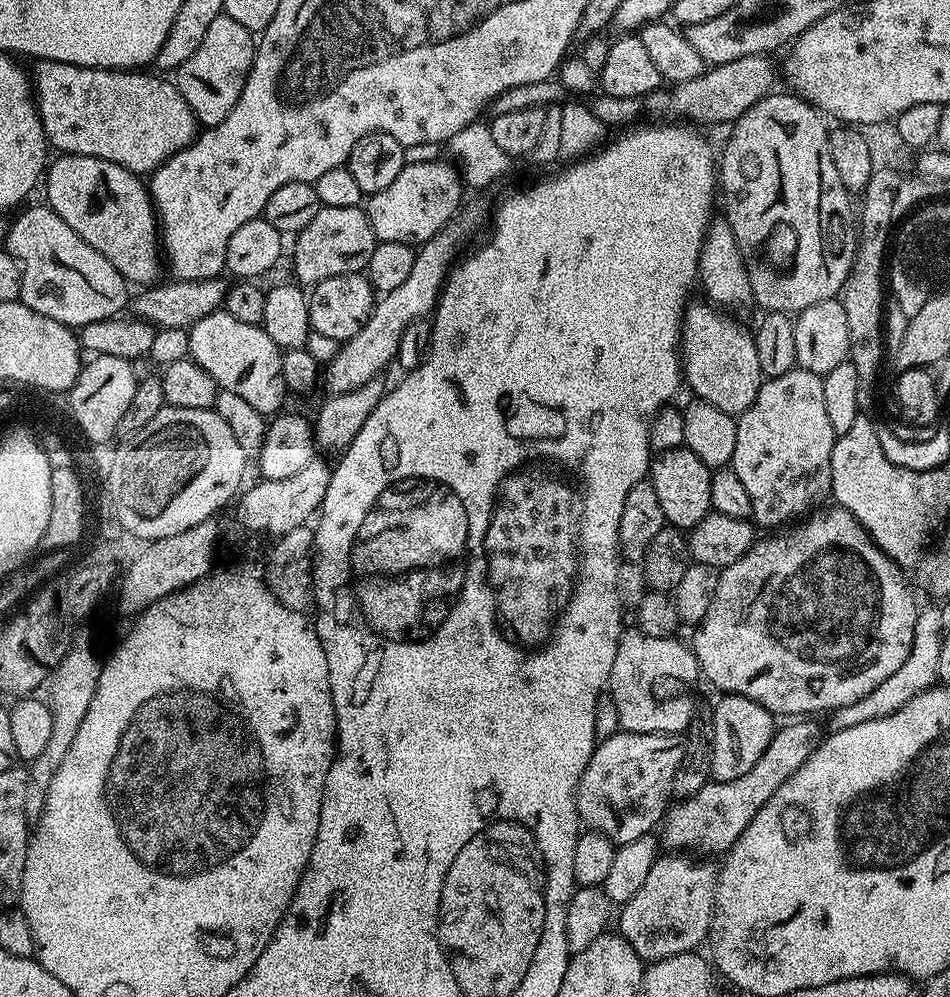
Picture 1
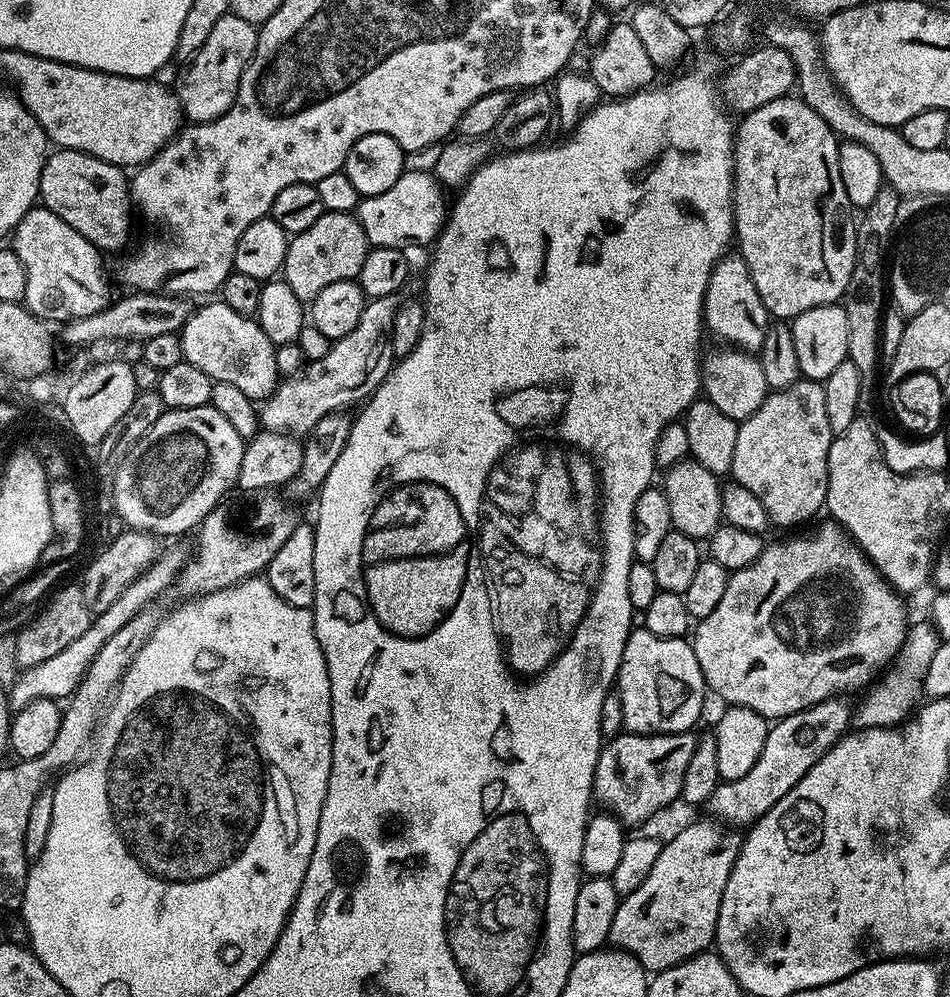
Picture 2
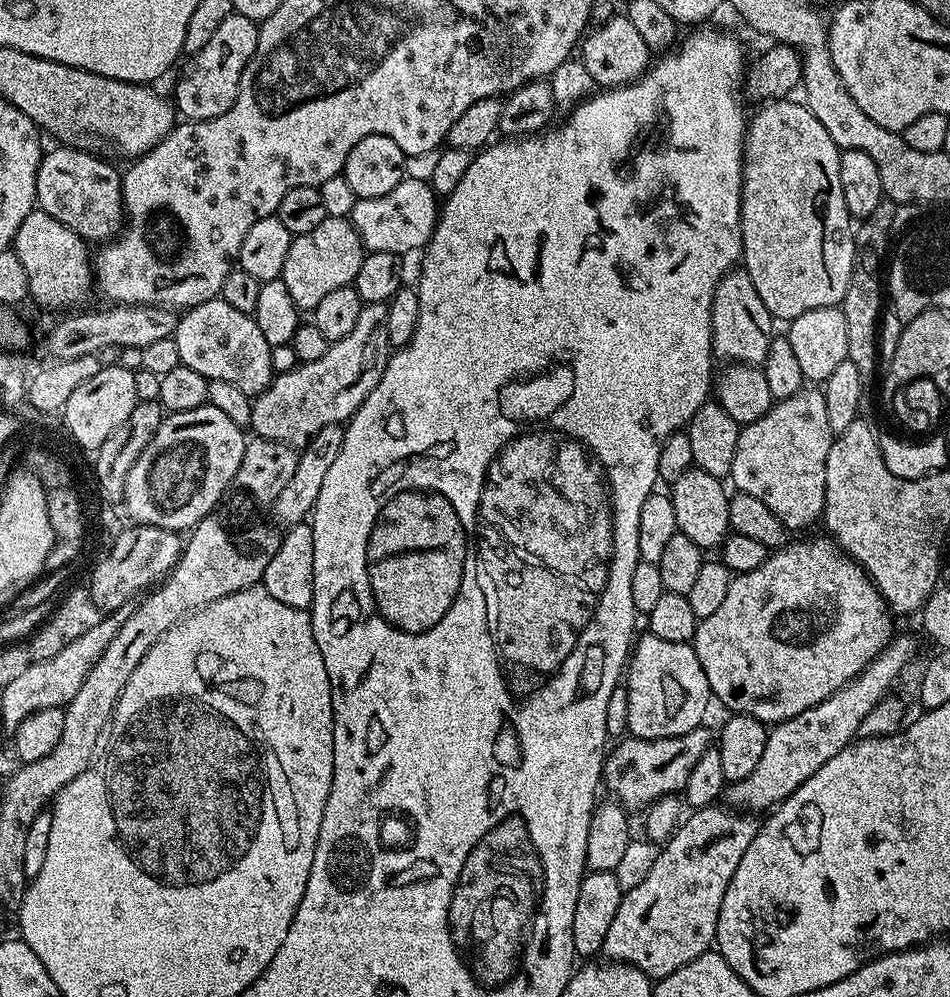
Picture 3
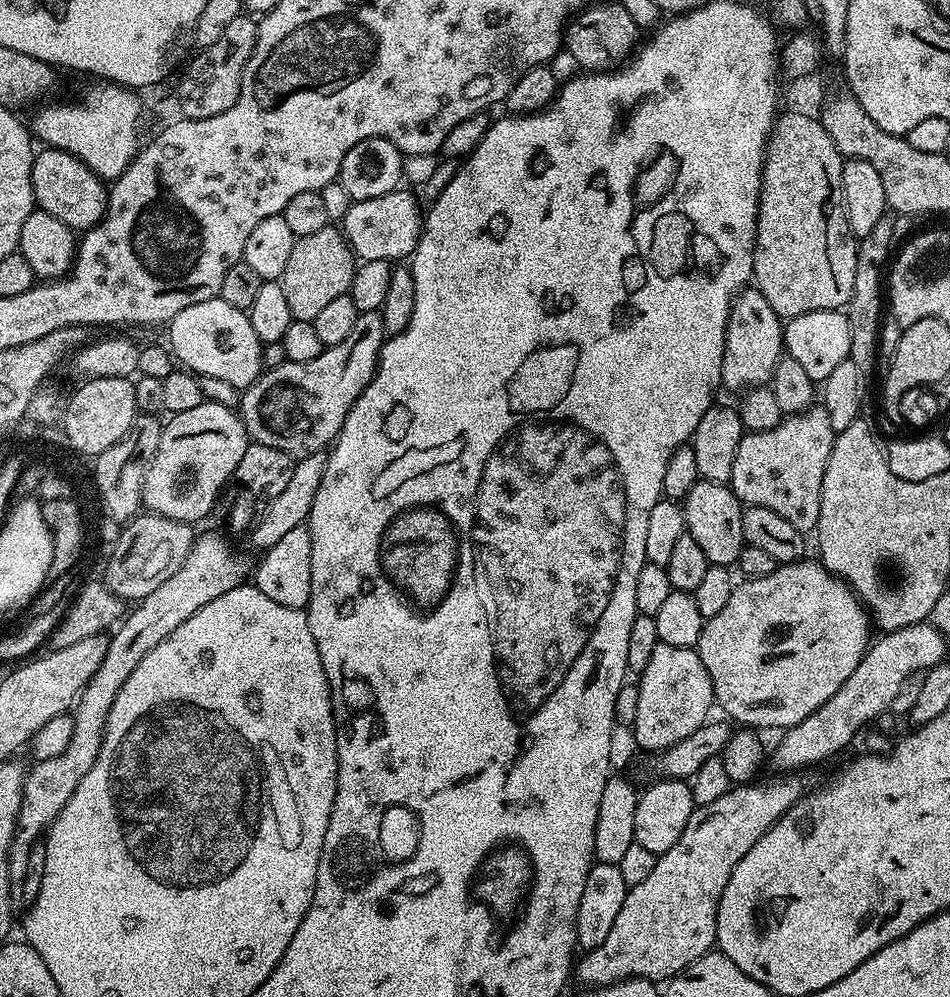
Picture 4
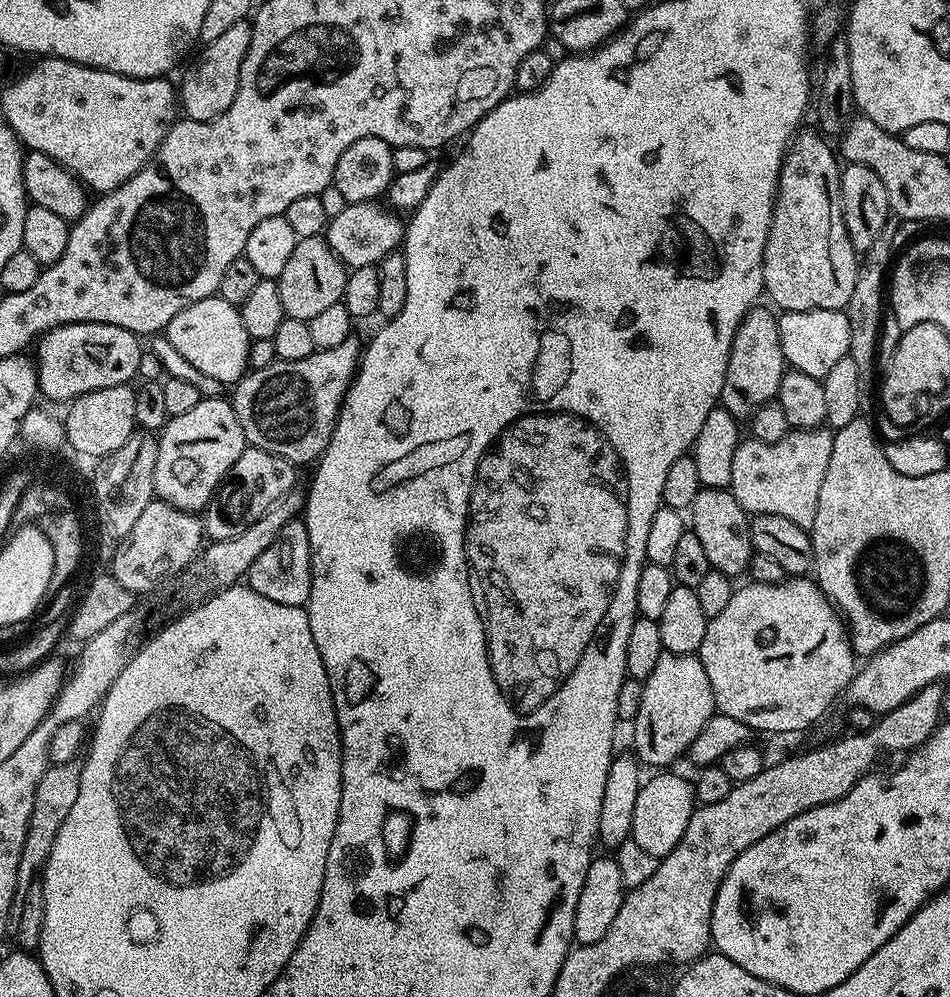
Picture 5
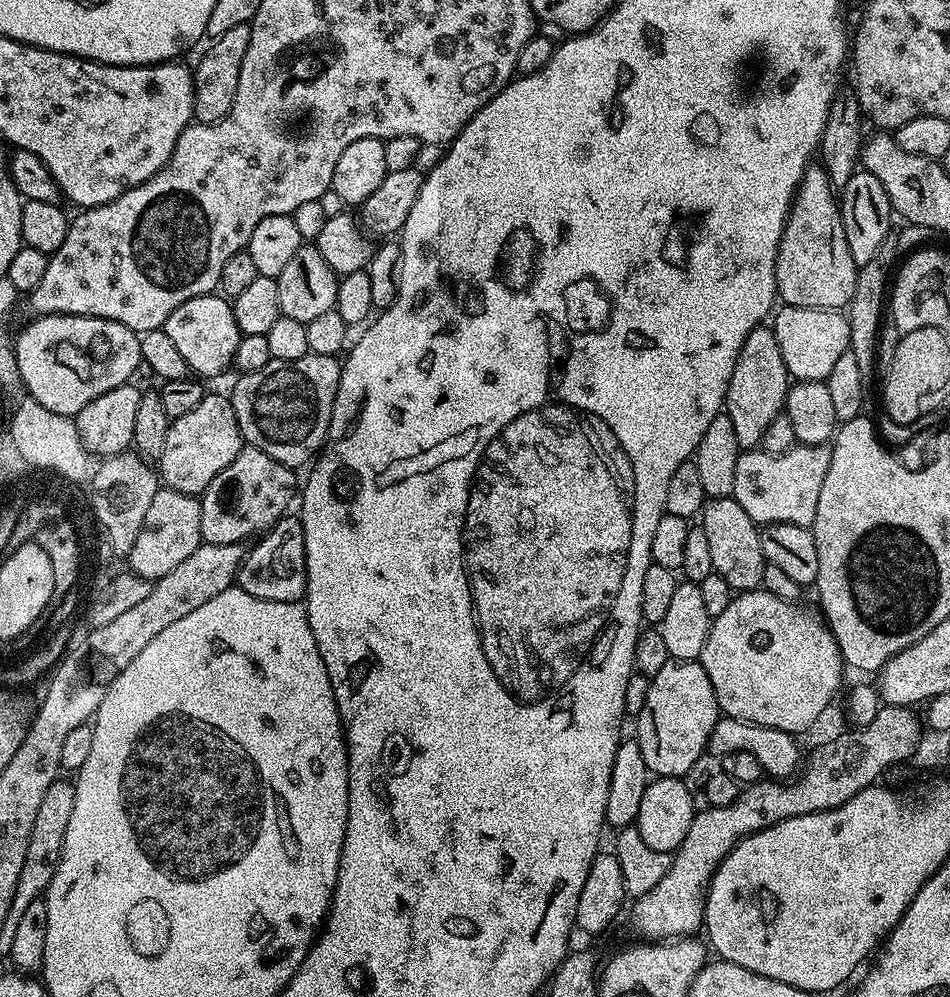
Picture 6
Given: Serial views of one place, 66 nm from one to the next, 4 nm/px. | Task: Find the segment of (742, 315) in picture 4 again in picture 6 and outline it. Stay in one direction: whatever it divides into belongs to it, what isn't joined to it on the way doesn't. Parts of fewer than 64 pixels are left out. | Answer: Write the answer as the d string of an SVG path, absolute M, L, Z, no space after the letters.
M768 326L750 330L746 342L742 342L738 362L734 362L734 374L730 374L723 407L730 422L734 422L734 434L741 449L752 450L759 445L766 426L784 412L784 399L788 396L789 387L790 377L786 362L782 362L782 350L778 350L775 331Z

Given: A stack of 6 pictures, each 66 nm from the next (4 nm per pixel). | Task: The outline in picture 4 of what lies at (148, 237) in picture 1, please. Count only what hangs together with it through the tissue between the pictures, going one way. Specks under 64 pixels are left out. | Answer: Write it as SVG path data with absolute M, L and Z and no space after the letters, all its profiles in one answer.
M44 146L33 155L32 199L35 207L58 218L58 222L66 227L73 230L96 227L104 217L104 211L108 209L108 194L105 181L74 154Z

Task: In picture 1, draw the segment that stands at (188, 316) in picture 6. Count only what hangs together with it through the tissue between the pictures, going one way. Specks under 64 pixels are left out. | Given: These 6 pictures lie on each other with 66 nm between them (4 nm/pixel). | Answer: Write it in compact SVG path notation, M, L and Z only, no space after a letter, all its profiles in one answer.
M218 310L193 324L188 338L189 357L202 366L210 378L214 378L217 389L238 394L265 418L279 413L285 407L282 349L272 341L270 334L264 332L261 325L238 322L238 318L230 318L228 312Z

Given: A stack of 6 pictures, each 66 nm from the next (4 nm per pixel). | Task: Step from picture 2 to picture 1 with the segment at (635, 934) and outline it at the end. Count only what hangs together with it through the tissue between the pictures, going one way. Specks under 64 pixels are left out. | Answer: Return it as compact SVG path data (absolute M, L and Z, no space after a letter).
M664 854L650 866L650 874L646 874L646 882L642 882L638 894L630 898L630 902L622 905L618 912L618 931L620 935L634 946L634 950L645 962L674 958L683 952L695 952L700 943L709 939L712 931L712 915L714 914L714 894L716 893L717 865L707 864L707 859L693 858L688 854Z

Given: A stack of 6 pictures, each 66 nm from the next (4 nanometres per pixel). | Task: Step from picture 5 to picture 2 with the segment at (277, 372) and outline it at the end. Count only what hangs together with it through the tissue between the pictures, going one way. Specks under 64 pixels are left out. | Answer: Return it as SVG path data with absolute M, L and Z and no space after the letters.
M396 296L369 299L362 318L358 318L358 326L341 340L332 341L326 358L311 361L295 378L277 383L276 391L259 409L259 423L270 432L307 434L326 414L348 410L351 404L367 401L394 367L388 339L397 307Z

